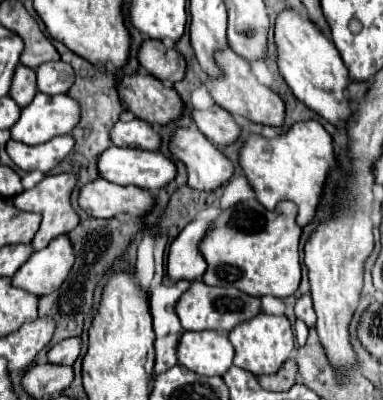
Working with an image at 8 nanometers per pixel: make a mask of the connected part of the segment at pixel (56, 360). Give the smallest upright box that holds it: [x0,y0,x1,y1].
[48,338,80,366]

